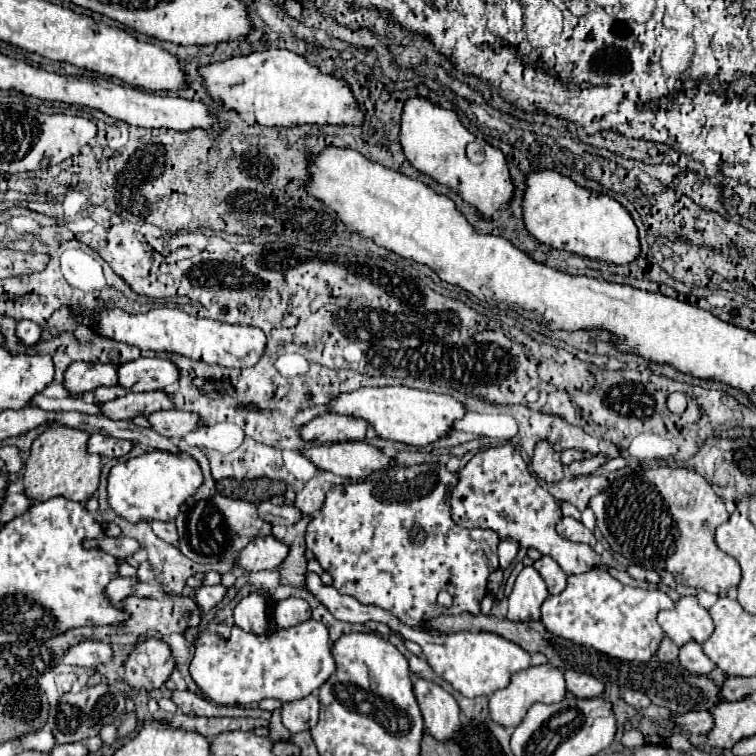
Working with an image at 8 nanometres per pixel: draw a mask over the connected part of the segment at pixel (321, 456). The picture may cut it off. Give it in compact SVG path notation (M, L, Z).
M332 442L324 446L312 446L300 450L318 470L328 470L344 478L360 480L370 472L380 470L392 462L378 448L366 442Z

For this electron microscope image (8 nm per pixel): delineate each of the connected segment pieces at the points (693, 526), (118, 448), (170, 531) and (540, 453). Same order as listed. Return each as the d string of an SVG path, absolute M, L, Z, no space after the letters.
M658 466L650 470L634 470L618 480L614 480L604 492L590 498L588 504L596 516L596 526L602 536L608 540L610 548L624 556L630 564L638 564L648 570L668 570L674 574L678 584L702 588L712 594L724 594L740 582L740 566L738 562L722 552L714 542L714 530L726 522L728 512L720 496L712 490L712 486L690 468L672 468Z
M92 434L88 440L88 450L100 456L108 456L108 458L120 458L126 456L130 450L134 448L132 440L124 440L124 438L112 438L112 436L104 436L104 434Z
M150 520L150 526L152 526L152 530L154 530L154 534L156 534L158 538L162 538L164 542L168 542L168 544L174 544L174 546L176 546L178 534L176 534L176 526L174 526L174 522L172 522L172 520L170 520L170 522Z
M540 440L534 448L532 456L532 470L546 482L558 482L564 478L562 462L556 460L556 448L548 440Z

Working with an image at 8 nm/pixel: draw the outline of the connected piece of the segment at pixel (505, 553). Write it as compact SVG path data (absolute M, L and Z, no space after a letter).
M500 540L500 544L498 544L498 558L500 558L500 568L506 568L512 560L514 560L514 556L516 556L516 552L518 552L518 544L514 542L514 540Z

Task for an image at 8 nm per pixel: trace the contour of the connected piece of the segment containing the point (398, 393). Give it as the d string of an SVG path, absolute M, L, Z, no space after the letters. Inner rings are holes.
M406 386L362 388L350 394L340 394L330 402L330 408L340 414L364 418L378 432L380 438L404 442L410 446L428 446L444 436L450 436L456 420L464 418L468 408L450 394L436 394Z

